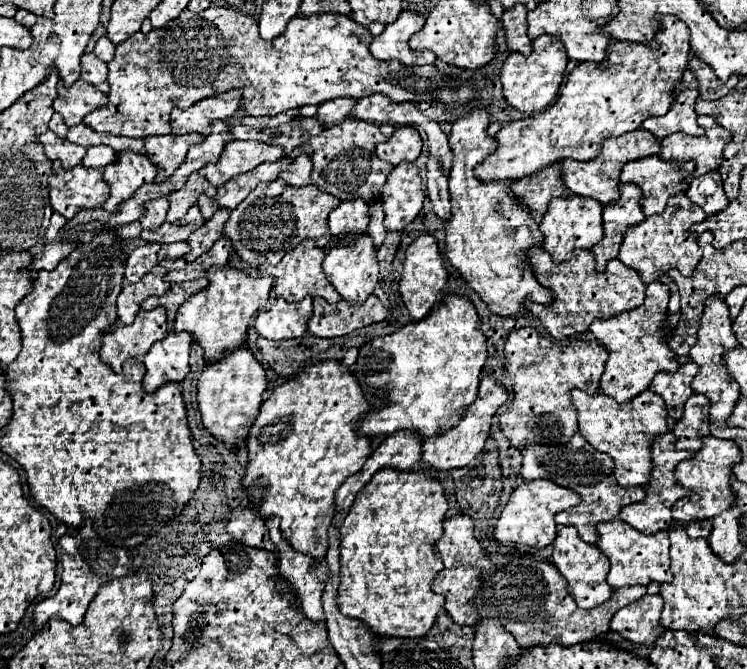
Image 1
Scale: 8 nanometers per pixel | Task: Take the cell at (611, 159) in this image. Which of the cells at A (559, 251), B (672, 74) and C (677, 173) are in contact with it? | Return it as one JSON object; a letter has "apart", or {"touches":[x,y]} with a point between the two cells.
{"A":{"touches":[588,197]},"B":{"touches":[599,147]},"C":{"touches":[633,160]}}

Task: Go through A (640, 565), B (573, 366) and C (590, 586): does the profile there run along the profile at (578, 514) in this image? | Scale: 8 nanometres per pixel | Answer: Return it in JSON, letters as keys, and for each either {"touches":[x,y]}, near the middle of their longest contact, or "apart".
{"A":{"touches":[600,521]},"B":{"touches":[549,442]},"C":{"touches":[577,534]}}

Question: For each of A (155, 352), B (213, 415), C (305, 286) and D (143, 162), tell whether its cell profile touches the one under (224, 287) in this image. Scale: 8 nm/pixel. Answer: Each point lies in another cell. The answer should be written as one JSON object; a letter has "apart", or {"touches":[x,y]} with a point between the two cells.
{"A":{"touches":[185,331]},"B":{"touches":[226,351]},"C":{"touches":[272,278]},"D":"apart"}

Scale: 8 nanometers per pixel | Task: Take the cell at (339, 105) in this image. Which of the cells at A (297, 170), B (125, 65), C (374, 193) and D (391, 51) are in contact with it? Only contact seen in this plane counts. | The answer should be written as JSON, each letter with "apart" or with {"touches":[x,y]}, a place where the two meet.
{"A":"apart","B":{"touches":[338,97]},"C":{"touches":[338,123]},"D":"apart"}

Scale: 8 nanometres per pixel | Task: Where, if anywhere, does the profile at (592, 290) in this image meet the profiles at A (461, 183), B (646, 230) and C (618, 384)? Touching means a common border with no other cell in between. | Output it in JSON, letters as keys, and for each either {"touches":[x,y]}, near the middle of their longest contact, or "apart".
{"A":{"touches":[536,280]},"B":{"touches":[633,269]},"C":{"touches":[621,312]}}

